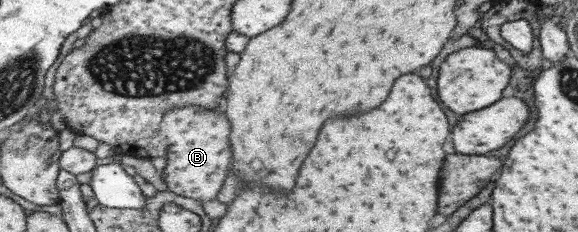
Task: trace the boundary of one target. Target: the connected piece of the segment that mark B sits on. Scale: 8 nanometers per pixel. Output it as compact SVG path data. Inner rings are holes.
M199 105L173 109L163 117L164 139L168 141L167 164L161 180L168 191L197 200L213 200L223 189L233 163L233 125L222 109L207 111Z

